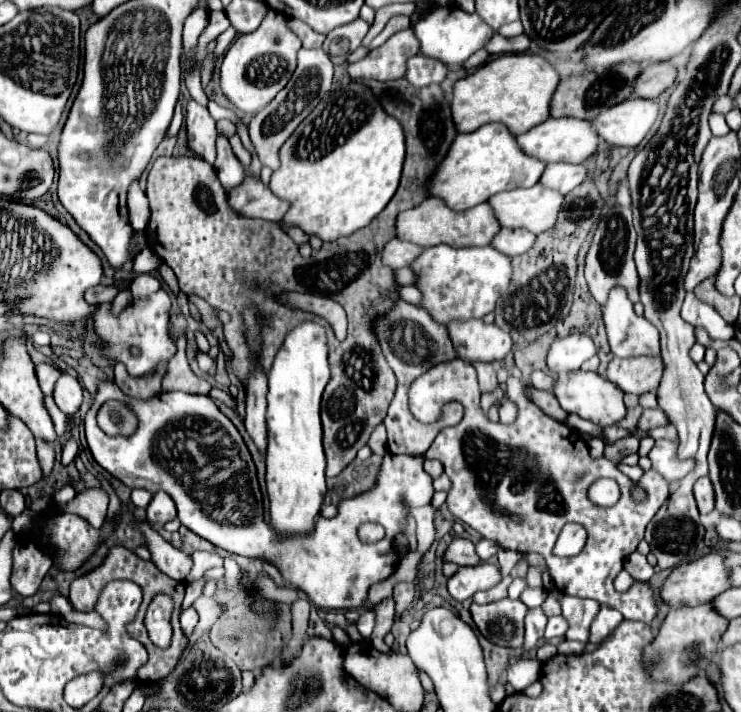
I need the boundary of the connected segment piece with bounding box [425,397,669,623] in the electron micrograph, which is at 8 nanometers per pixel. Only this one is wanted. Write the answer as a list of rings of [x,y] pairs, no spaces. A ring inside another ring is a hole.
[[[511,397],[511,401],[517,405],[519,419],[517,419],[517,423],[507,425],[509,431],[465,431],[465,415],[463,415],[459,425],[441,429],[441,433],[435,437],[433,445],[425,453],[425,459],[441,461],[447,477],[451,479],[451,489],[449,489],[447,501],[445,501],[449,511],[457,519],[461,519],[463,523],[473,527],[477,533],[481,533],[485,539],[495,541],[503,549],[513,549],[519,553],[535,551],[535,553],[543,555],[547,561],[547,569],[551,573],[551,579],[561,593],[575,595],[575,597],[589,597],[599,603],[611,605],[625,619],[651,623],[659,615],[657,595],[651,589],[651,585],[635,583],[625,593],[621,593],[613,587],[613,581],[615,581],[617,573],[623,569],[625,557],[629,553],[633,553],[635,547],[639,545],[639,541],[643,539],[647,523],[655,517],[659,507],[667,501],[667,497],[669,497],[667,483],[663,481],[663,477],[659,477],[659,473],[647,471],[639,481],[639,487],[647,493],[647,497],[643,501],[635,501],[631,495],[633,481],[627,475],[623,475],[617,469],[617,465],[613,465],[609,459],[589,457],[587,443],[573,429],[543,415],[543,411],[535,405],[531,405],[531,401],[527,401],[527,397]],[[599,477],[611,477],[619,483],[621,499],[617,501],[617,505],[597,507],[587,499],[589,485]],[[567,523],[579,523],[587,529],[587,545],[583,547],[583,551],[577,557],[561,559],[561,557],[555,557],[551,551],[557,541],[557,535],[561,533],[563,525],[567,525]]]

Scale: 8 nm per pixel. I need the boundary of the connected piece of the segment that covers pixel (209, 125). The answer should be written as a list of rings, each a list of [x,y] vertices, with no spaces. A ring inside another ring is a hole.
[[[195,99],[187,101],[187,113],[185,113],[185,125],[189,133],[189,147],[209,161],[211,165],[215,163],[215,139],[217,139],[217,129],[215,121],[209,115],[207,107],[199,105]]]

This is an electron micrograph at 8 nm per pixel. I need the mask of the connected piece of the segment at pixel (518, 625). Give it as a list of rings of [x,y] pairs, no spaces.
[[[501,599],[487,605],[471,603],[471,615],[485,639],[503,647],[523,645],[523,619],[527,607],[521,601]]]

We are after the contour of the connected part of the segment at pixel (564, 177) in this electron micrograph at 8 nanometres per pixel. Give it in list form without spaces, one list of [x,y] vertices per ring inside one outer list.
[[[549,163],[543,177],[541,185],[555,189],[563,195],[567,195],[571,189],[581,185],[587,179],[589,171],[585,165],[567,165],[567,163]]]

